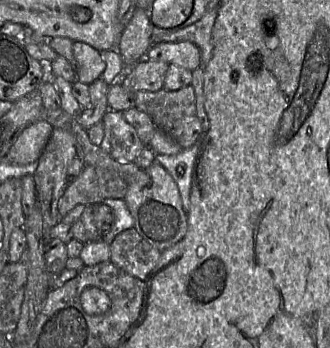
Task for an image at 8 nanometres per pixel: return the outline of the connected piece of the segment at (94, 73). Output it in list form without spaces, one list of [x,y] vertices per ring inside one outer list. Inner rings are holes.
[[[78,41],[73,42],[72,49],[76,81],[90,85],[102,76],[106,63],[99,51]]]

